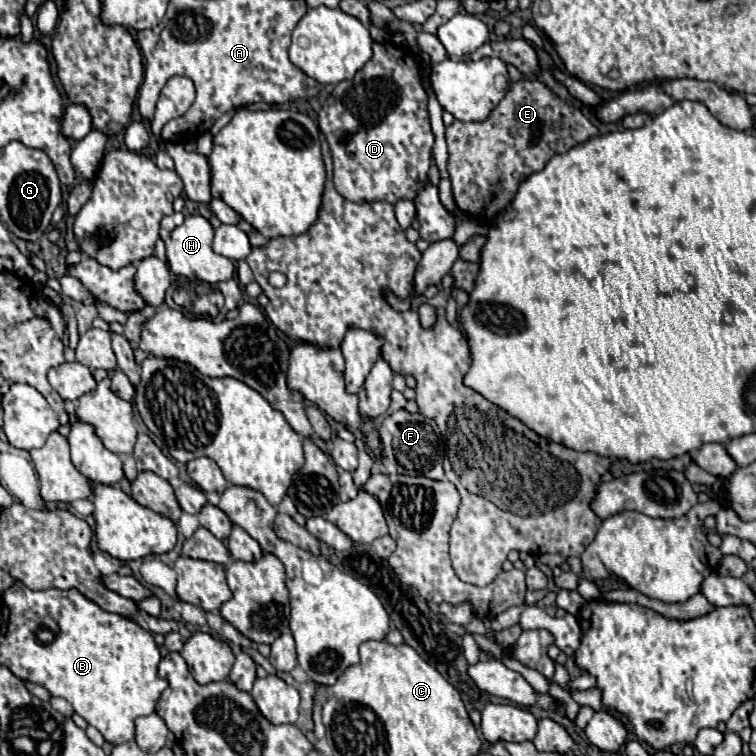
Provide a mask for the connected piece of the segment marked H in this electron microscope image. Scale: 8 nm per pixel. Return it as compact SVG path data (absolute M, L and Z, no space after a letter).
M202 215L186 217L186 221L180 227L176 227L170 233L170 237L164 241L166 243L166 257L168 257L168 265L170 265L172 273L184 275L188 279L196 277L196 279L206 281L210 285L232 279L234 277L234 263L212 251L212 239L214 239L214 229Z

